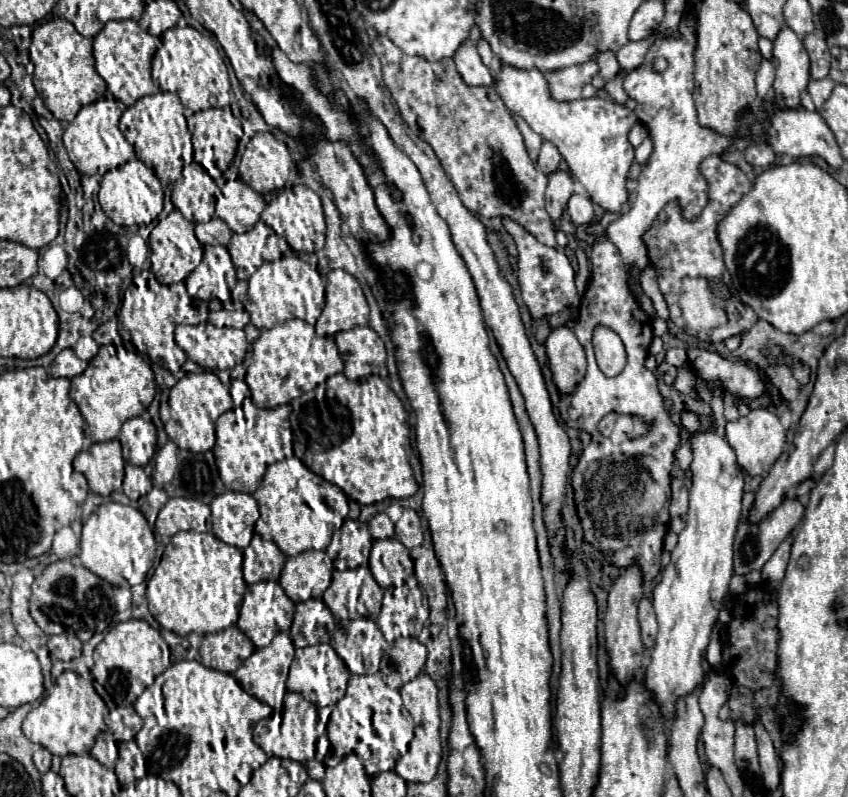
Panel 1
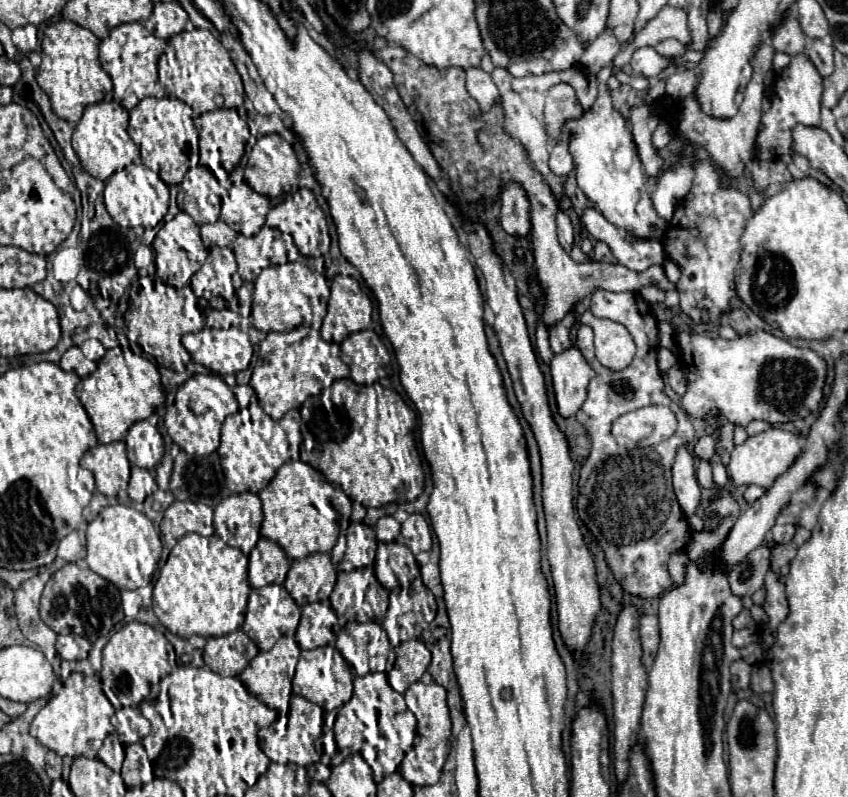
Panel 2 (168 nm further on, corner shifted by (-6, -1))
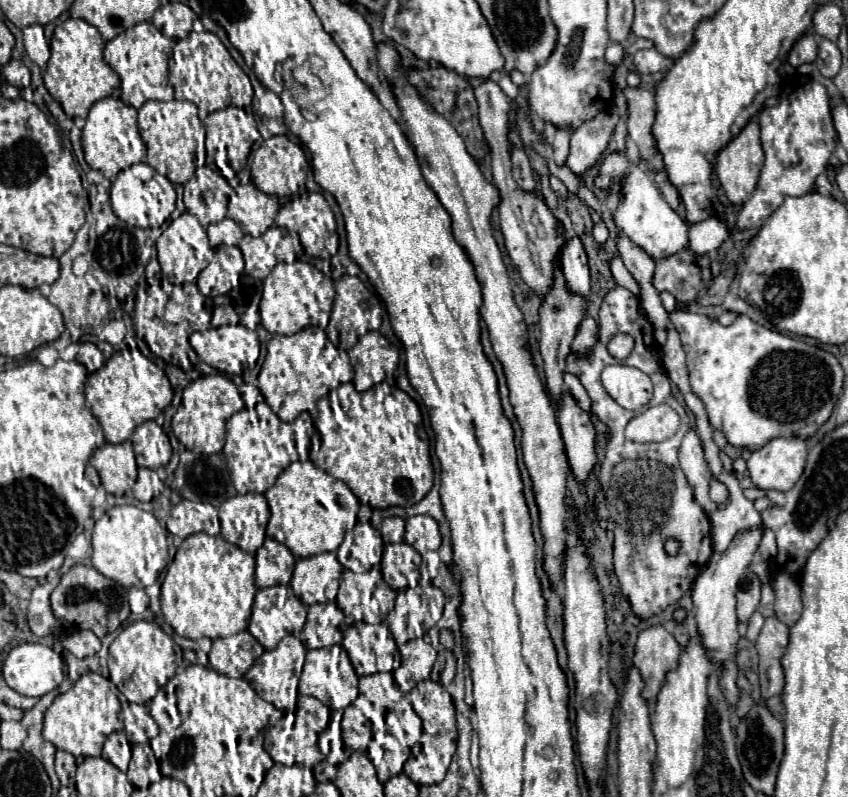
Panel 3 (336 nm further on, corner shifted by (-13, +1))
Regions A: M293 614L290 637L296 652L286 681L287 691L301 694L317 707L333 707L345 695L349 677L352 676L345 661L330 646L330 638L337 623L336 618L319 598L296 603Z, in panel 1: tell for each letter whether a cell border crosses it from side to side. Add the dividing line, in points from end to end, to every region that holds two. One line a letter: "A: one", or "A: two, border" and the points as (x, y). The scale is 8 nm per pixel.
A: two, border (329, 643), (305, 645), (296, 649)

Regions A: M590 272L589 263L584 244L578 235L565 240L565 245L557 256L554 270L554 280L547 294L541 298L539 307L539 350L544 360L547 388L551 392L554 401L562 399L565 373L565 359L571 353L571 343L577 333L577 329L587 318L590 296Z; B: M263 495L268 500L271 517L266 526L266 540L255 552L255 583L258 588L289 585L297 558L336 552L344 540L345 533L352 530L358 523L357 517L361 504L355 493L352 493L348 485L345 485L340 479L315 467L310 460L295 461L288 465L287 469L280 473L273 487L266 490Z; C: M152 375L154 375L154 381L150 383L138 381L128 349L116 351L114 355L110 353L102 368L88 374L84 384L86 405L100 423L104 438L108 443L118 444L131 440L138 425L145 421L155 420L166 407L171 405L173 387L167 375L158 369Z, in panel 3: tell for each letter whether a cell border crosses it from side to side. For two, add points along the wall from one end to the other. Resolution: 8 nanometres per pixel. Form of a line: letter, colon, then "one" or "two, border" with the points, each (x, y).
A: two, border (560, 255), (560, 264), (565, 284), (572, 291), (578, 292), (588, 300)
B: two, border (267, 537), (271, 536), (282, 542), (296, 558)
C: one

